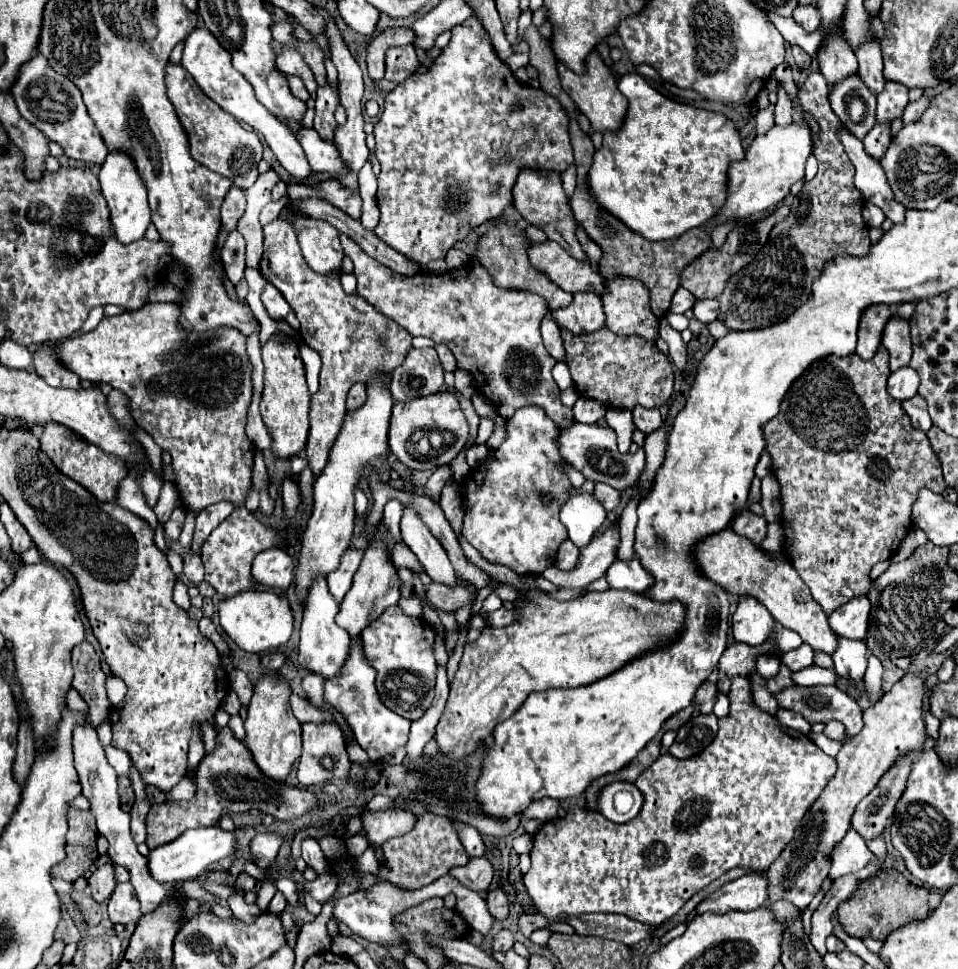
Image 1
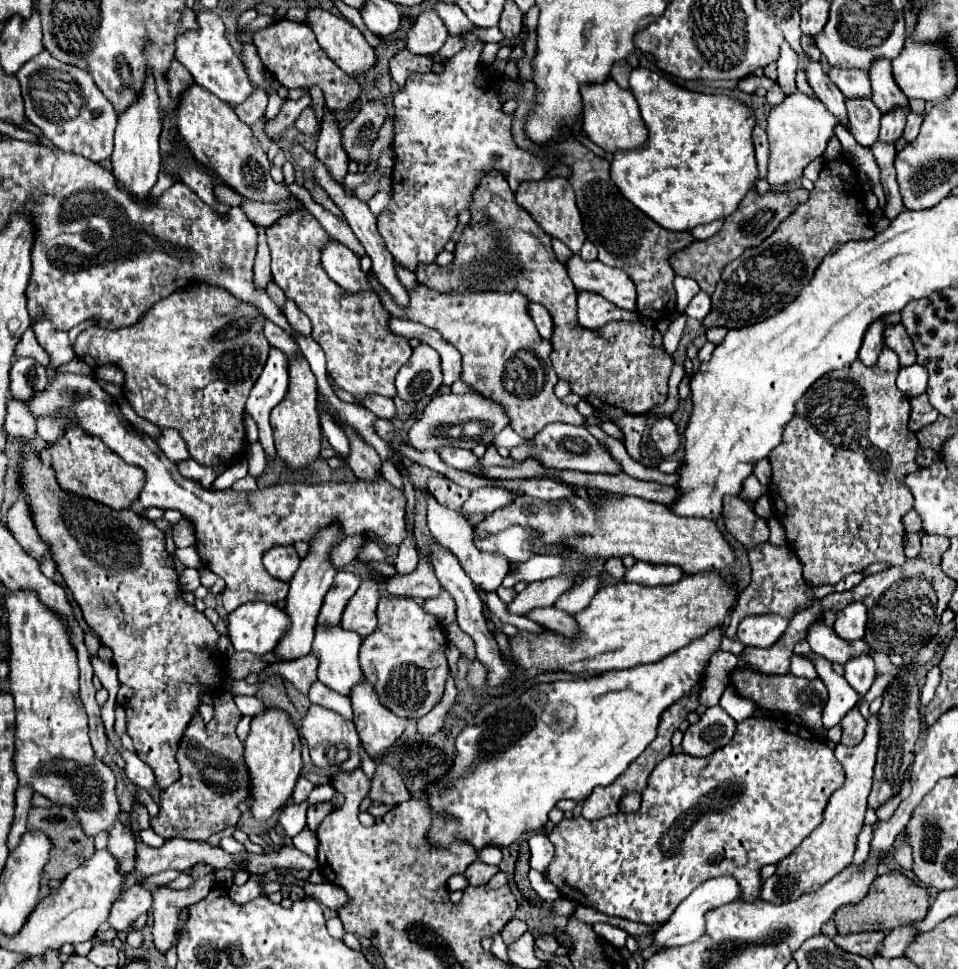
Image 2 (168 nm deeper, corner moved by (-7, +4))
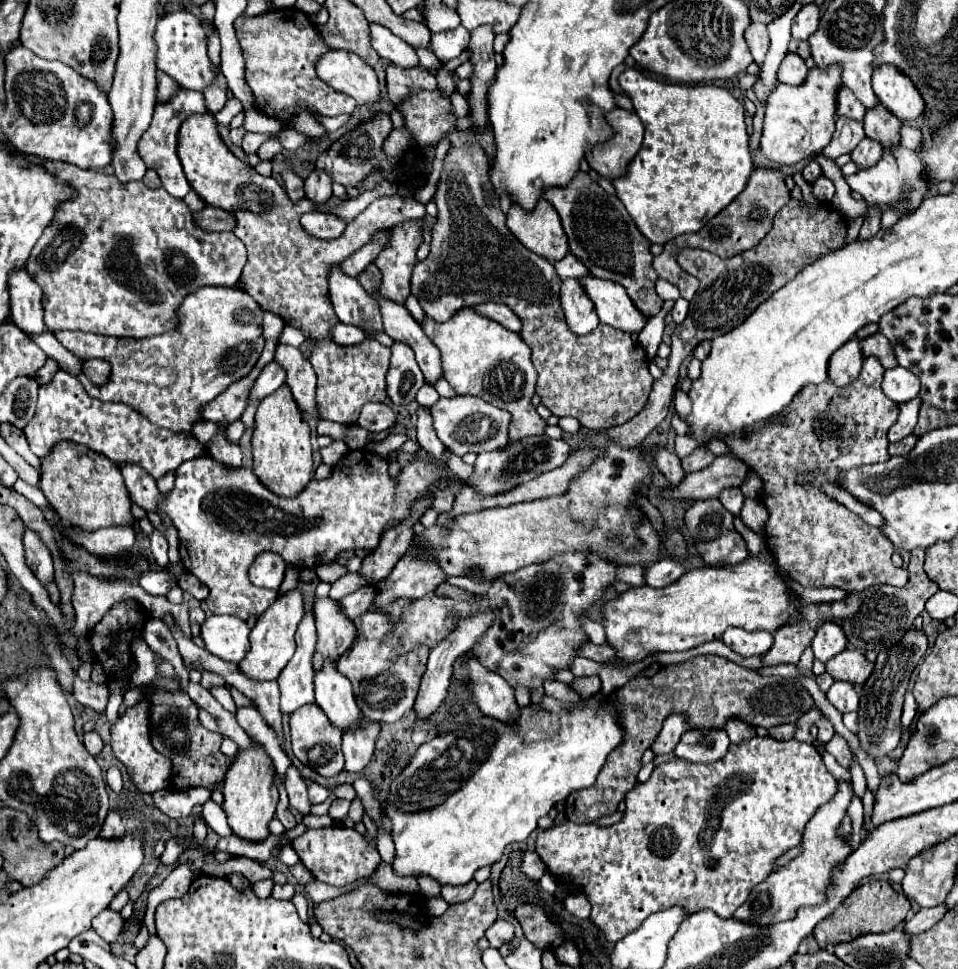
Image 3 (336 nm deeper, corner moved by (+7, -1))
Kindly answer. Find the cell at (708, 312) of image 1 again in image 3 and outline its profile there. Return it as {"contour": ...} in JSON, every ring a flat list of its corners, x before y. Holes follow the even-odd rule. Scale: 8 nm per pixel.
{"contour":[[680,297,680,299,674,303,672,317,674,317,674,321,676,321,676,323,682,323,682,321,686,319,686,315,688,315,688,301]]}

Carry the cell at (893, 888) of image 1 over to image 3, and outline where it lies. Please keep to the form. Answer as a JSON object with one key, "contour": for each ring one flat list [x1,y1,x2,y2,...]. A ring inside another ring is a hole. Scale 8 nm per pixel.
{"contour":[[888,881,864,883,850,893,850,899,846,899,846,903,840,907,838,913,830,915,828,919,816,925,814,939,822,949,828,949,842,941,856,939,864,933,888,933,906,919,908,911,910,911,910,901,902,893,894,891]]}

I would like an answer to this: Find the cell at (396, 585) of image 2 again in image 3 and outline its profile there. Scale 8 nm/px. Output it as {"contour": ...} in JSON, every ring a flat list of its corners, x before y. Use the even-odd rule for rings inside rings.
{"contour":[[364,585,358,591,346,595,340,599,342,609,346,611,346,615,350,619,356,619,358,615,366,613,370,607,374,607,374,597,378,595,378,591,374,589,374,585]]}

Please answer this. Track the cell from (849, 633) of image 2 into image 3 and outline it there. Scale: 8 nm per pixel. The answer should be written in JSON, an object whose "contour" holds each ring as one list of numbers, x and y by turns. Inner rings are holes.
{"contour":[[826,621,814,635,812,641,812,649,814,649,814,657,822,663,826,663,826,659,832,659,834,655,838,655,840,651,846,649,846,635,842,631,842,627,834,621]]}

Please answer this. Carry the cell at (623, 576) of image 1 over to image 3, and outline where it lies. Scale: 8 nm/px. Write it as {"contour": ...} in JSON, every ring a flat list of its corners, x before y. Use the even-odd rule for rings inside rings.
{"contour":[[662,559,662,561,656,561,644,569,644,581,650,587,666,587,666,585,674,583,684,571,686,569,682,565]]}

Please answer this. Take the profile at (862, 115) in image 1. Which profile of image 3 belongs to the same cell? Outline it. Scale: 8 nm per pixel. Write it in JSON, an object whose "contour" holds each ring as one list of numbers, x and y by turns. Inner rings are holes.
{"contour":[[838,117,832,141,822,149,822,153,826,157,832,157,832,159,846,155,846,153,852,153,864,137,866,135,864,135,864,127,860,121,854,121,848,117]]}

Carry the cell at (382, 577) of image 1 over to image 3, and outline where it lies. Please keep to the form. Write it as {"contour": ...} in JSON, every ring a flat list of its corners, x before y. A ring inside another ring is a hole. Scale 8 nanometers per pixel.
{"contour":[[322,599,322,603,314,603,314,613,318,619,318,651,314,653,314,669,316,669,318,663,322,663,322,659,330,655,340,657,342,653,346,653,350,645,354,643,358,631,356,631,354,621,342,611,342,605,334,599]]}

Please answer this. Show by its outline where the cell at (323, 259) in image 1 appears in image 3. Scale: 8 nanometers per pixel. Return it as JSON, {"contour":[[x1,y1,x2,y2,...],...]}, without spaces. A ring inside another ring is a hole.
{"contour":[[338,263,330,267,328,287,334,311,342,323,362,327,364,331,374,331,374,339,378,339,382,345,386,347,394,345,394,341,382,331,378,303,374,303,374,299,370,299,370,295,364,291,358,279,348,277]]}

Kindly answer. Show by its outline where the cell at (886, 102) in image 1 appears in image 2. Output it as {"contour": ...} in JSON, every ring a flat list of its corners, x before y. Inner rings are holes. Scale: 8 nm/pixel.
{"contour":[[898,108,898,110,884,114,878,140,886,142,886,144,894,144,902,136,902,130,904,130,904,124,906,124,906,114,908,114,906,108]]}

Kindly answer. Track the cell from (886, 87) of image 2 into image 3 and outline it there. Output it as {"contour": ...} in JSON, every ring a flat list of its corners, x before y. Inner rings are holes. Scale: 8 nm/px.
{"contour":[[876,103,864,115,864,131,866,137,880,141,884,147,892,147,900,143,900,125,902,121,894,117,882,103]]}

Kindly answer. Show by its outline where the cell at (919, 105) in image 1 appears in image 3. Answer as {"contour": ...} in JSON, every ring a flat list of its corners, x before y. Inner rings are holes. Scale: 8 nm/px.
{"contour":[[888,147,884,149,882,161,878,161,874,167,864,169,860,173,854,173,850,177,844,177,852,191,858,191,868,205,878,205,882,211,886,207,898,207,902,213,914,211,930,193,930,187,924,183,922,177,922,161,914,155,914,151,904,147]]}

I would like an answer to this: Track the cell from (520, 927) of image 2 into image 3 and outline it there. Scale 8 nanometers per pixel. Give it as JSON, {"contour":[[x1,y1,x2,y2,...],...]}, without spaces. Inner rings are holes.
{"contour":[[498,919,494,925,490,925,490,929,486,931,486,939,490,941,490,947,500,947,502,943,508,943,510,939,514,939,514,927,508,921]]}

